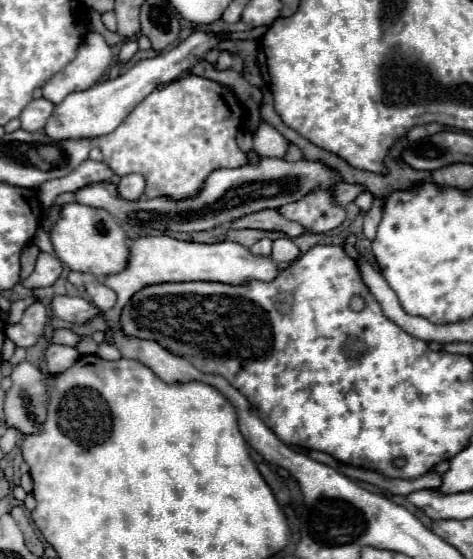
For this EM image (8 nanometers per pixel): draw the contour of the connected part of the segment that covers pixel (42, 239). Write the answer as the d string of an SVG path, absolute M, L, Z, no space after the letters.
M40 227L40 229L36 231L34 243L40 247L40 251L48 251L48 253L52 251L52 243L50 243L50 237L48 237L48 233L46 233L44 227Z

